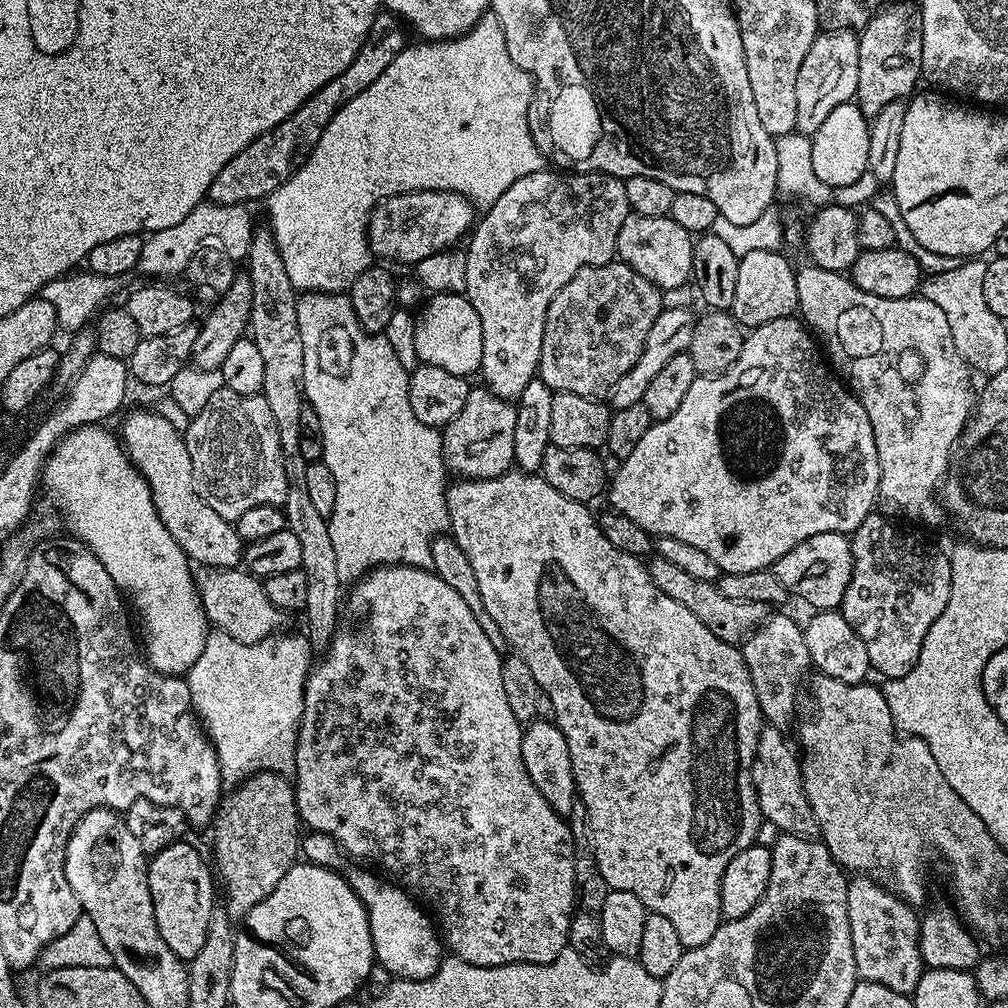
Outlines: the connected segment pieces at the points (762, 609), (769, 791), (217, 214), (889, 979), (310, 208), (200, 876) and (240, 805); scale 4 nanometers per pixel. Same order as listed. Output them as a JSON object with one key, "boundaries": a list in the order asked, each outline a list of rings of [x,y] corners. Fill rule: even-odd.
{"boundaries":[[[[653,555],[647,561],[646,567],[654,586],[658,586],[658,590],[662,590],[662,594],[670,594],[670,598],[674,598],[674,602],[682,602],[682,606],[686,606],[686,610],[690,610],[690,614],[695,614],[701,620],[702,626],[706,626],[706,630],[710,630],[710,634],[722,638],[722,642],[730,642],[737,646],[743,645],[744,641],[770,615],[769,605],[762,602],[734,602],[734,598],[726,598],[716,588],[715,583],[702,582],[702,578],[693,578],[692,575],[686,574],[681,567],[674,566],[660,555]]],[[[767,725],[760,731],[756,760],[753,764],[760,815],[767,823],[769,820],[777,828],[777,833],[812,838],[817,835],[818,829],[814,810],[806,798],[802,762],[799,755],[794,754],[784,735],[781,729],[772,725]]],[[[205,200],[178,222],[177,226],[168,226],[165,230],[149,233],[145,237],[137,271],[150,275],[150,278],[183,275],[187,271],[190,258],[207,242],[215,242],[221,247],[229,261],[247,259],[251,238],[256,229],[249,211],[251,209],[247,205],[216,204]]],[[[860,874],[848,881],[850,938],[854,942],[856,975],[878,982],[895,992],[915,992],[926,965],[920,953],[920,921],[917,909],[896,895],[891,887],[875,884],[873,877]]],[[[486,14],[469,32],[452,40],[409,43],[322,130],[318,146],[292,177],[266,197],[267,227],[272,229],[295,289],[344,294],[374,260],[368,244],[368,217],[381,200],[403,192],[457,192],[476,206],[498,202],[518,178],[534,174],[546,161],[528,125],[534,87],[531,76],[510,58],[498,18]]],[[[181,842],[166,846],[166,850],[157,852],[148,861],[148,885],[150,886],[150,898],[154,902],[154,918],[158,922],[158,934],[162,934],[162,942],[174,950],[180,959],[187,962],[202,950],[202,942],[206,942],[206,930],[210,926],[210,914],[214,907],[212,901],[212,880],[214,884],[214,872],[206,861],[200,857],[200,852],[189,842]]],[[[256,772],[248,777],[243,784],[233,787],[232,792],[223,797],[220,801],[220,807],[216,810],[216,819],[214,821],[214,829],[216,828],[216,841],[213,842],[212,848],[216,851],[216,864],[214,860],[214,872],[224,883],[224,900],[223,907],[227,908],[229,916],[233,918],[243,918],[247,916],[250,910],[254,910],[254,906],[258,906],[258,902],[262,902],[262,898],[266,898],[266,894],[270,894],[270,890],[274,890],[274,886],[278,886],[278,882],[282,882],[282,878],[286,878],[286,870],[290,870],[292,865],[297,863],[298,853],[302,848],[302,821],[300,815],[296,812],[296,789],[293,781],[287,775],[278,772]]]]}

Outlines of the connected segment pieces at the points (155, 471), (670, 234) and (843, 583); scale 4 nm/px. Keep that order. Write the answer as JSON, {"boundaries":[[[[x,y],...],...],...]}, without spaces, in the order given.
{"boundaries":[[[[159,411],[132,412],[124,420],[122,443],[128,459],[150,486],[150,494],[154,498],[162,526],[170,530],[170,538],[178,542],[189,561],[205,568],[237,567],[246,545],[236,533],[235,523],[222,518],[222,514],[218,514],[218,510],[212,509],[206,498],[198,494],[190,450],[186,450],[182,432],[160,416]]],[[[629,211],[626,222],[618,230],[616,256],[619,263],[628,264],[655,288],[683,288],[692,280],[693,233],[682,230],[678,222],[666,216],[647,216]]],[[[843,532],[814,534],[814,538],[798,542],[790,554],[782,554],[770,571],[782,582],[789,597],[805,600],[812,610],[839,609],[852,577],[852,542]]]]}

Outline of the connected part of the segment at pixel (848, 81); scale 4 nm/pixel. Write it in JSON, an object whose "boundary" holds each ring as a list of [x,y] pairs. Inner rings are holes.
{"boundary":[[[824,30],[817,35],[816,40],[806,50],[806,58],[802,58],[802,70],[798,70],[798,86],[794,86],[794,94],[798,97],[798,118],[796,131],[803,136],[812,136],[826,122],[830,110],[849,103],[858,90],[858,46],[859,35],[852,30]]]}

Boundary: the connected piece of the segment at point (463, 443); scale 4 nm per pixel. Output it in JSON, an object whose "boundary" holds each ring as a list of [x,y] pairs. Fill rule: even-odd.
{"boundary":[[[487,386],[469,387],[466,406],[442,429],[444,467],[453,477],[485,480],[501,476],[514,464],[514,418],[516,406],[511,400],[498,398]]]}

